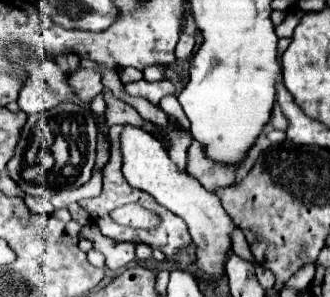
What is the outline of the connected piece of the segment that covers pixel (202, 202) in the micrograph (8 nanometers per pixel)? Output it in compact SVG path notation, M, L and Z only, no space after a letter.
M124 125L120 143L122 143L120 151L122 151L124 179L132 187L150 193L162 207L166 207L174 215L182 217L186 225L190 227L192 241L198 249L196 251L198 267L212 277L220 275L224 261L226 261L226 251L230 249L230 231L234 229L234 223L230 221L230 217L226 217L226 211L222 209L218 197L206 191L188 171L180 171L176 163L170 159L162 141L158 141L150 133L132 125Z

